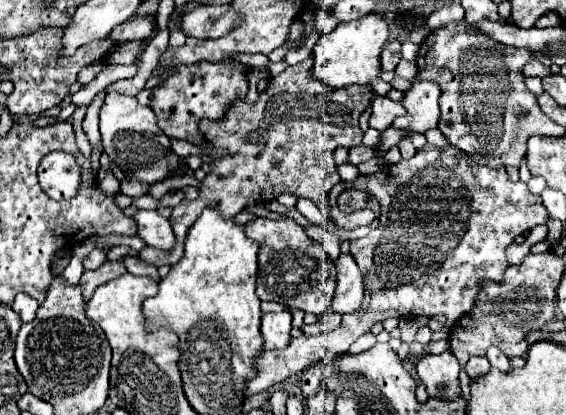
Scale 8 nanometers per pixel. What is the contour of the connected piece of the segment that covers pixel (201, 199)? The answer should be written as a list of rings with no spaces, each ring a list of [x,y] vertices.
[[[307,57],[301,63],[287,67],[277,77],[271,77],[255,103],[237,99],[229,105],[221,121],[201,119],[199,131],[207,143],[215,149],[225,149],[227,155],[211,155],[211,173],[197,185],[199,197],[193,201],[183,199],[173,207],[169,221],[175,233],[175,247],[169,251],[147,247],[141,249],[139,259],[155,267],[179,261],[185,233],[209,201],[213,201],[225,217],[235,217],[247,205],[269,203],[281,193],[293,193],[295,197],[313,199],[321,211],[329,215],[329,205],[321,199],[325,199],[331,187],[341,181],[333,157],[335,149],[341,145],[361,145],[363,131],[359,127],[359,117],[371,99],[373,91],[369,85],[351,85],[343,89],[325,87],[323,81],[313,77],[313,57]]]

